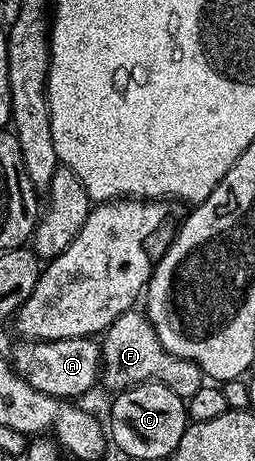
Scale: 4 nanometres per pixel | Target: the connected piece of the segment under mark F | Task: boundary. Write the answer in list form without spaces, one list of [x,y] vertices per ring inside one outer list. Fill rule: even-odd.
[[[130,310],[119,314],[115,322],[105,329],[100,337],[101,345],[101,375],[99,377],[102,385],[113,391],[113,394],[120,394],[126,388],[132,388],[134,384],[162,384],[170,388],[176,396],[188,401],[195,390],[199,390],[202,384],[206,383],[207,377],[201,371],[194,360],[179,358],[171,354],[159,342],[159,334],[151,326],[149,317],[141,310]]]

